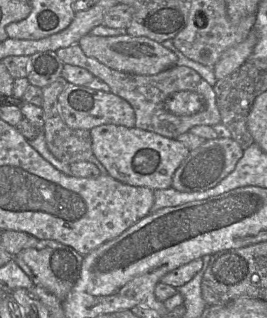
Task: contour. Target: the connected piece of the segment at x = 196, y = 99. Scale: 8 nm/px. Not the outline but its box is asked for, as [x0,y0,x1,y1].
[56,44,221,139]

